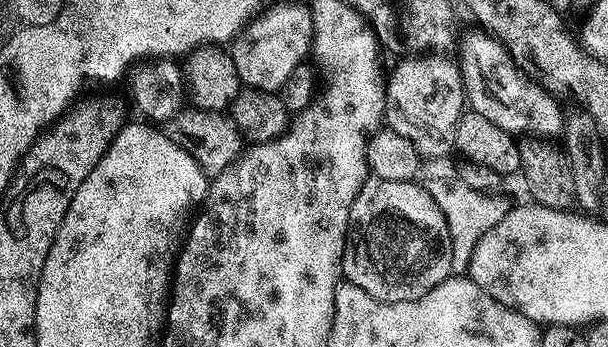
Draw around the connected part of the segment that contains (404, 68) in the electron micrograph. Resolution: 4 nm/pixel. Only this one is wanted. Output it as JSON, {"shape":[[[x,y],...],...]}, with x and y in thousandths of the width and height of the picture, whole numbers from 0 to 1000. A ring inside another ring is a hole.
{"shape":[[[684,153],[679,170],[664,170],[651,196],[645,216],[635,228],[635,305],[632,311],[632,340],[637,363],[648,383],[673,401],[684,424],[684,438],[694,452],[704,447],[711,458],[724,458],[729,447],[745,444],[750,418],[750,363],[757,334],[766,317],[766,288],[763,280],[763,225],[757,219],[755,190],[737,170],[729,170],[724,159],[704,159],[711,153]]]}

